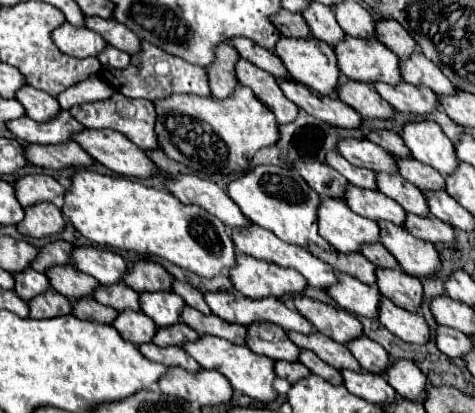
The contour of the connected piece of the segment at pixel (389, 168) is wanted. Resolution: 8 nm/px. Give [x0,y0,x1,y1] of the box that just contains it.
[337,138,397,174]

